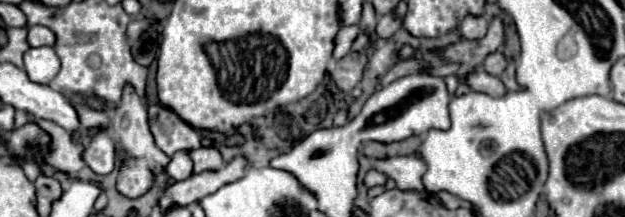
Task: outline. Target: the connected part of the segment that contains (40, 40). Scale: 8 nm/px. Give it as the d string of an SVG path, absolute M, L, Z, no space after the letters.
M31 26L27 32L27 42L29 46L53 46L55 36L45 26Z

